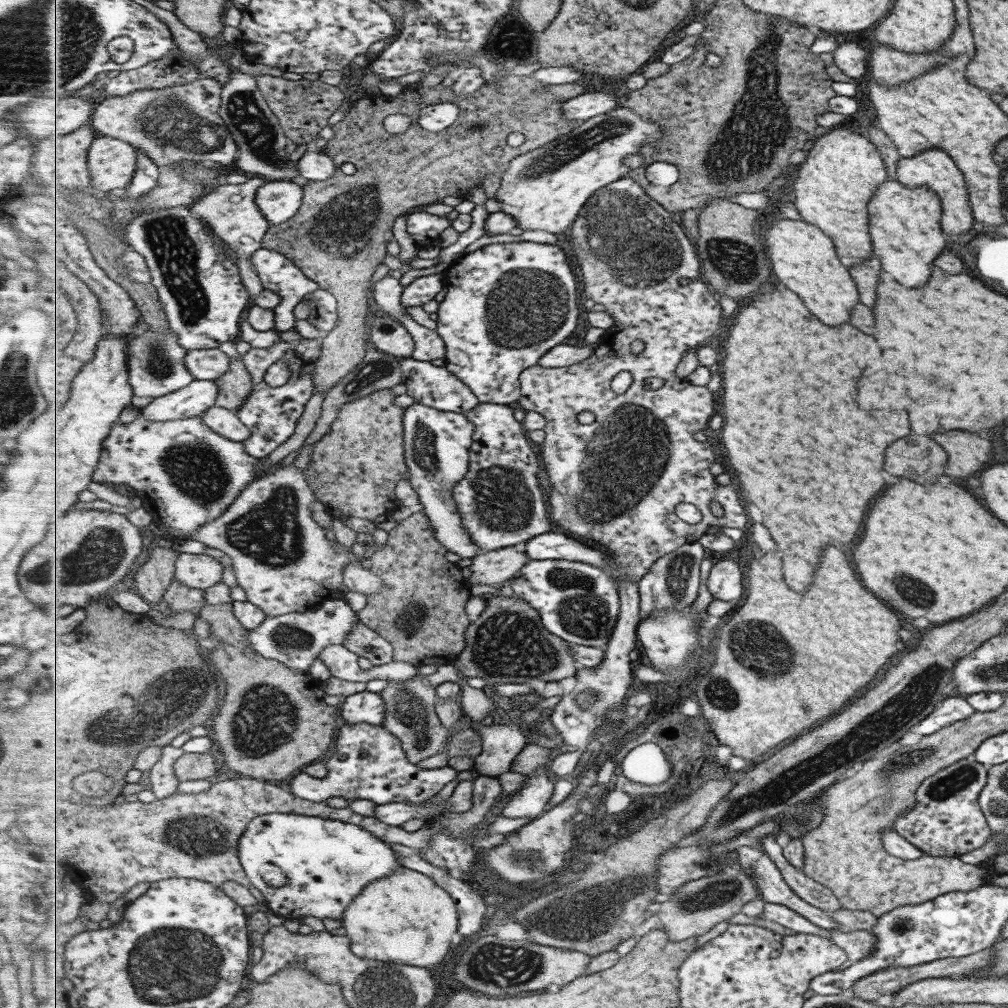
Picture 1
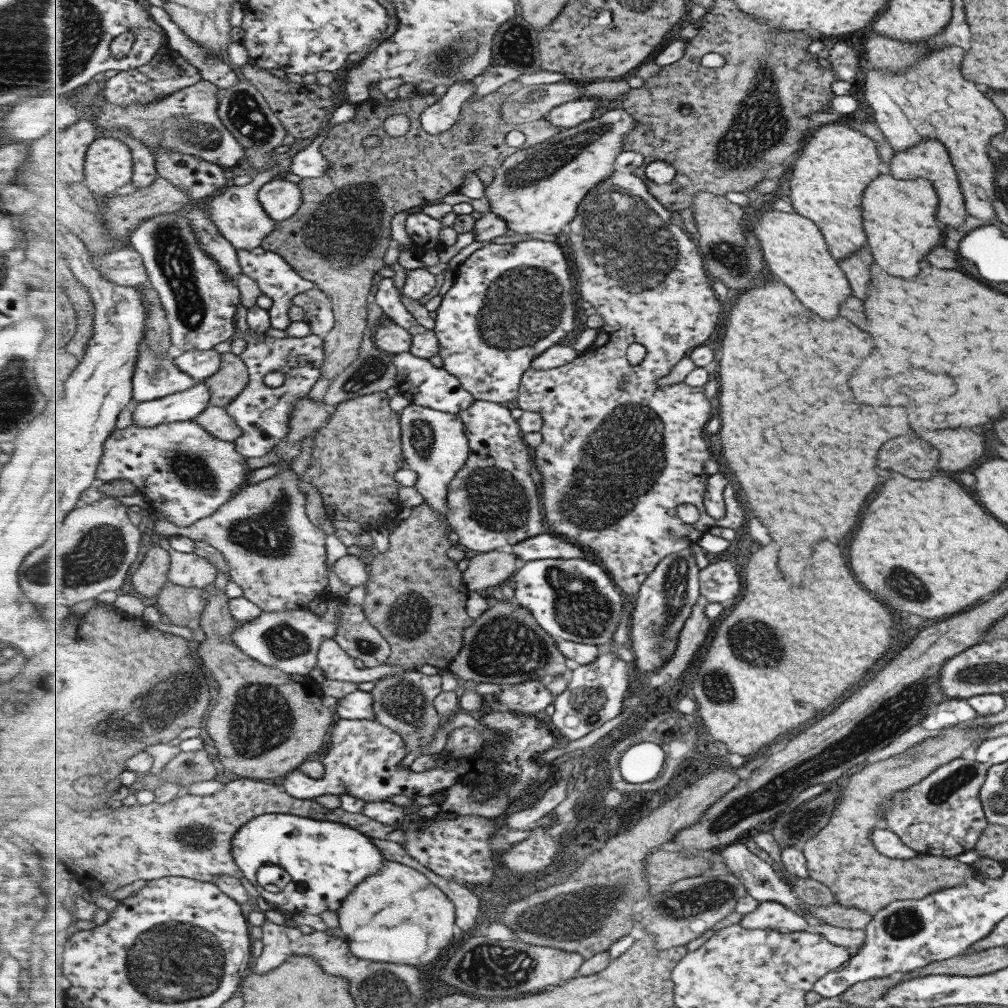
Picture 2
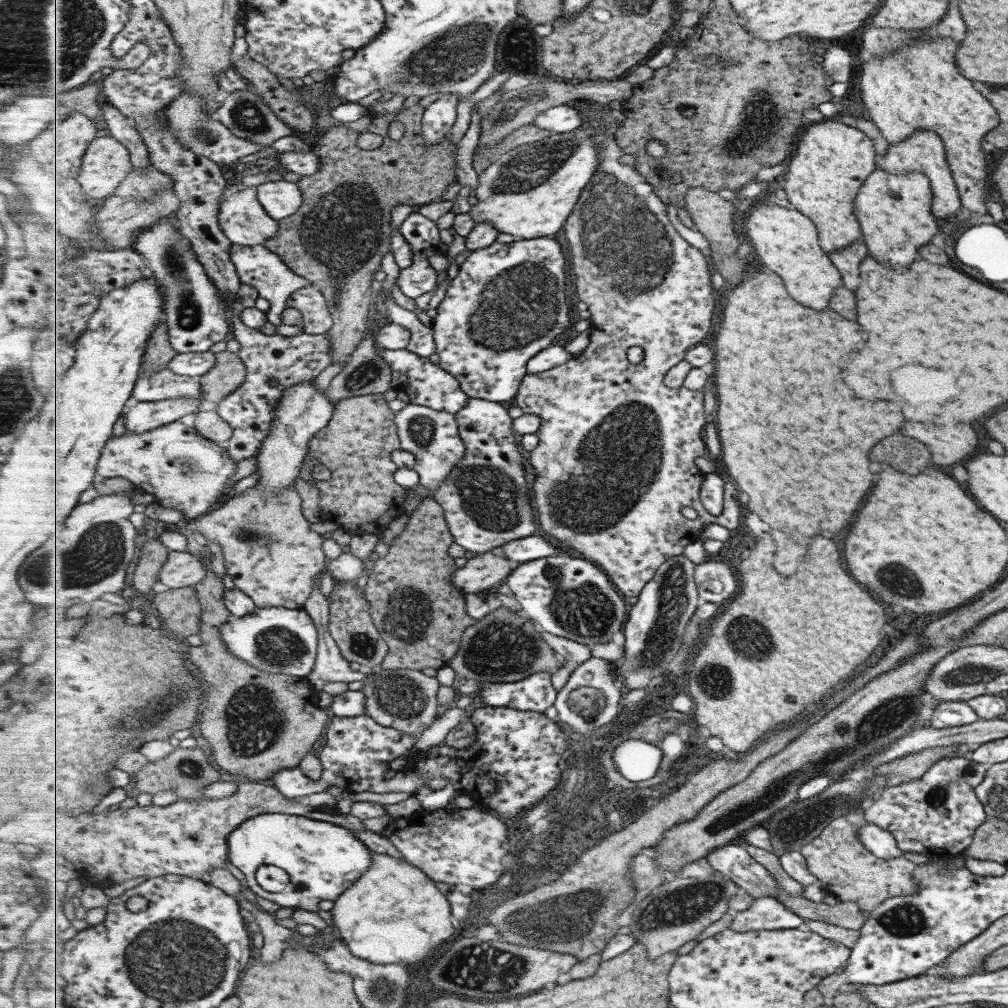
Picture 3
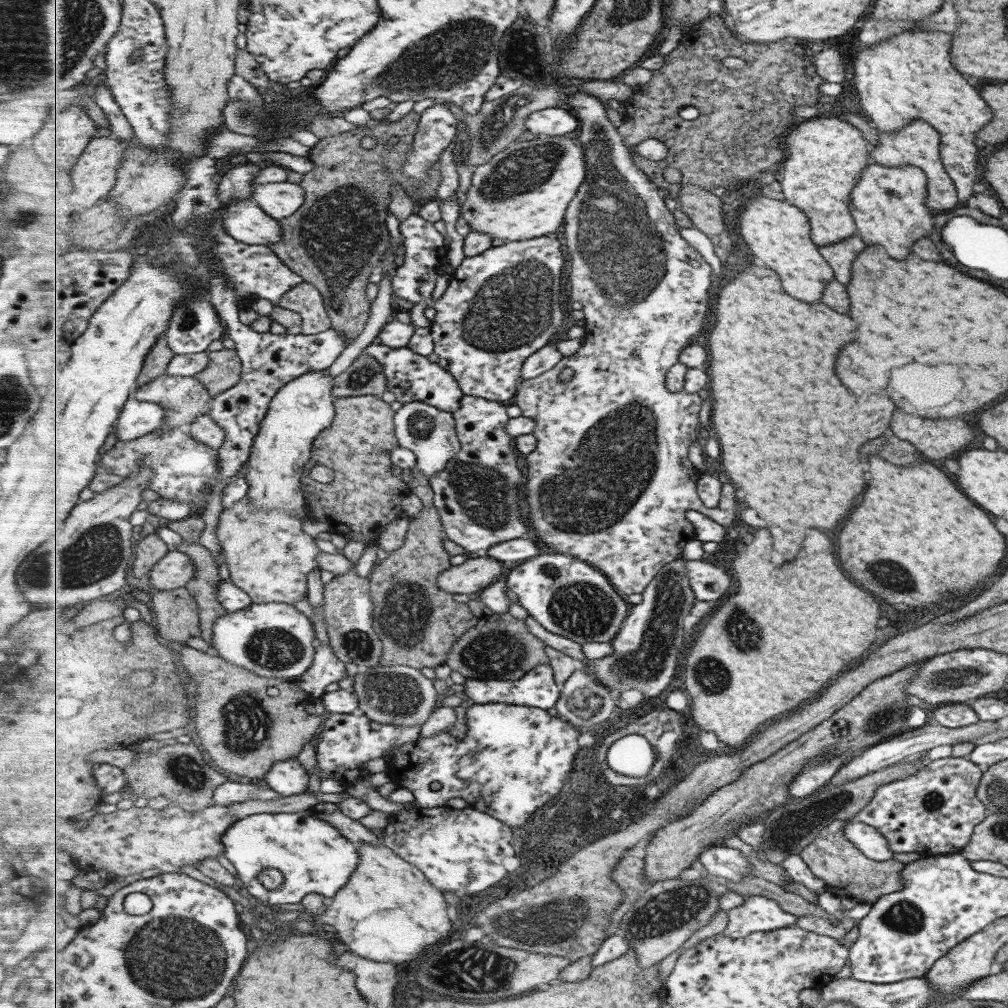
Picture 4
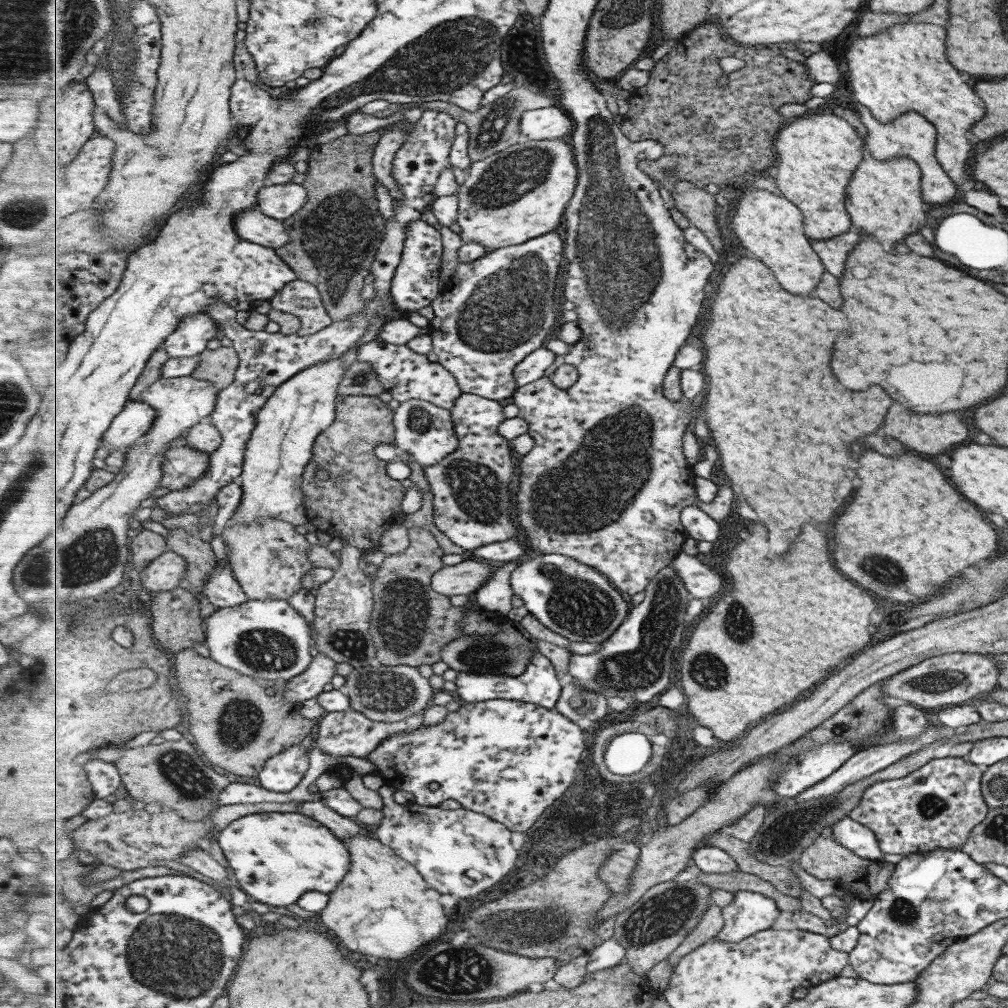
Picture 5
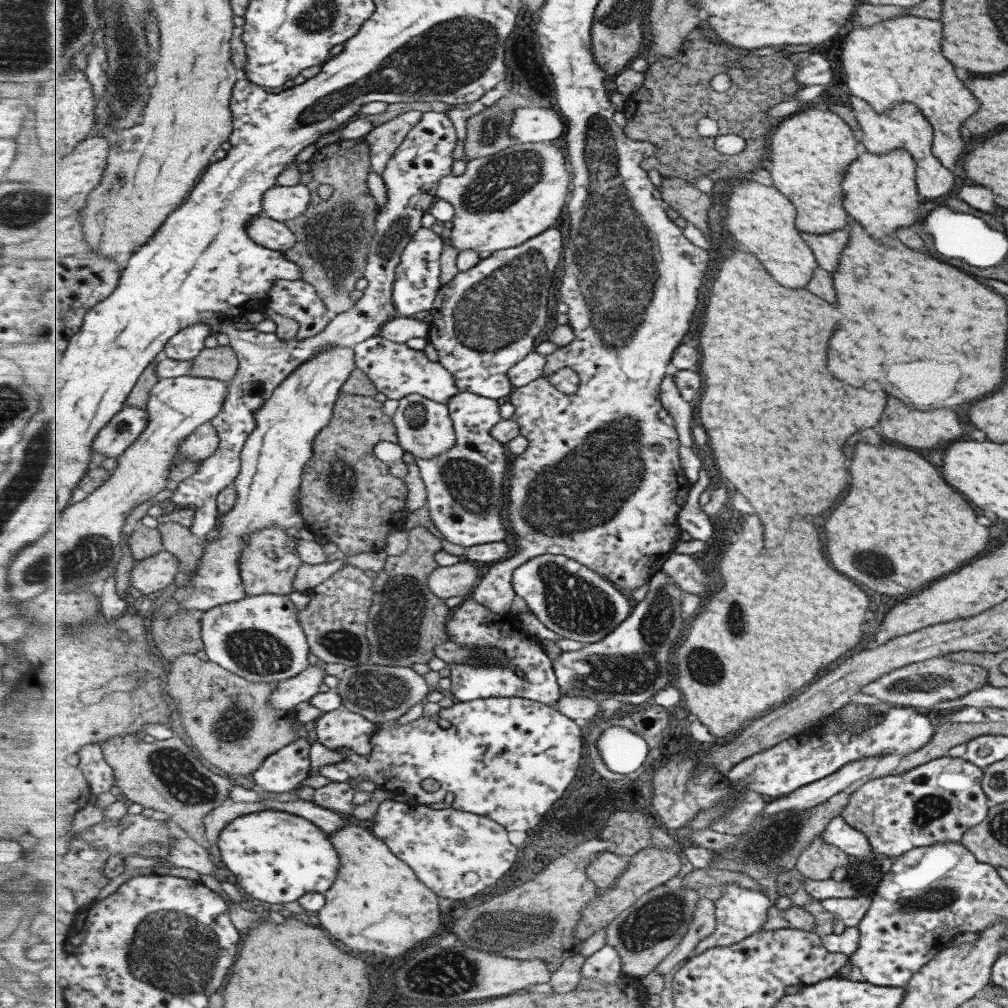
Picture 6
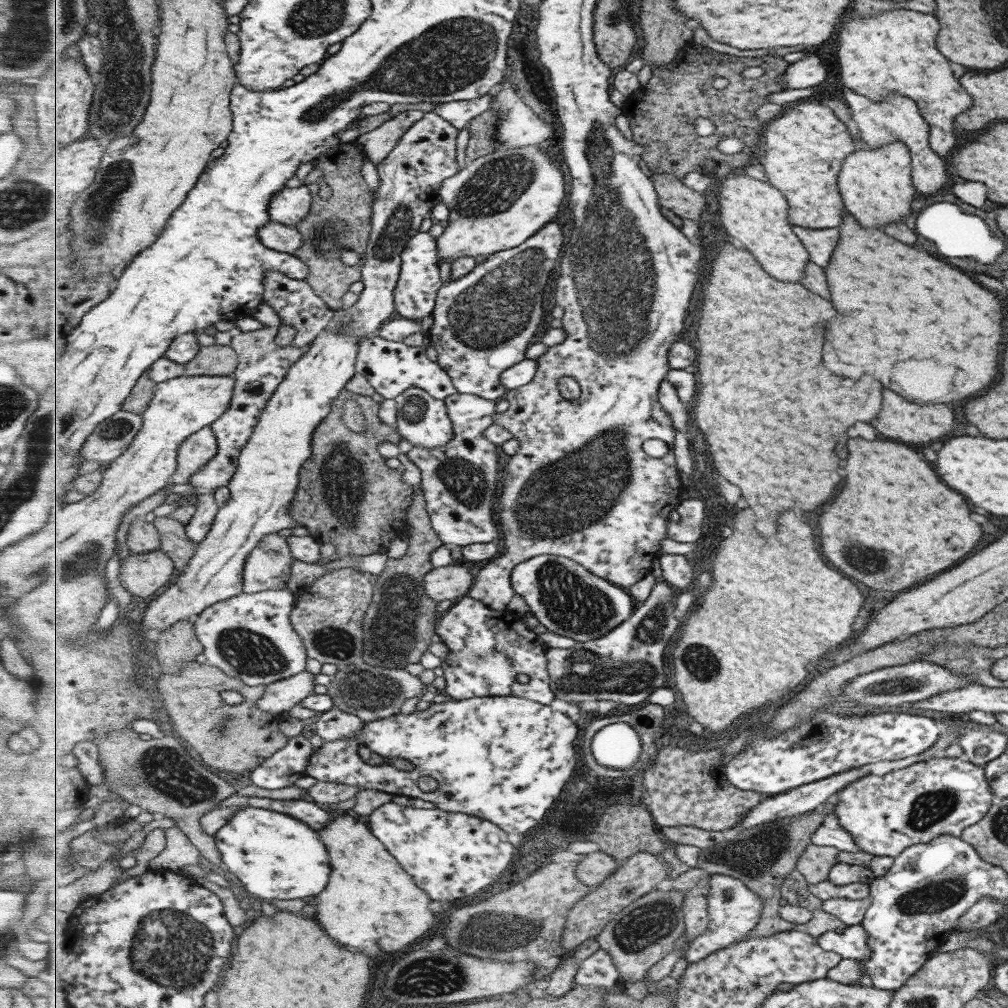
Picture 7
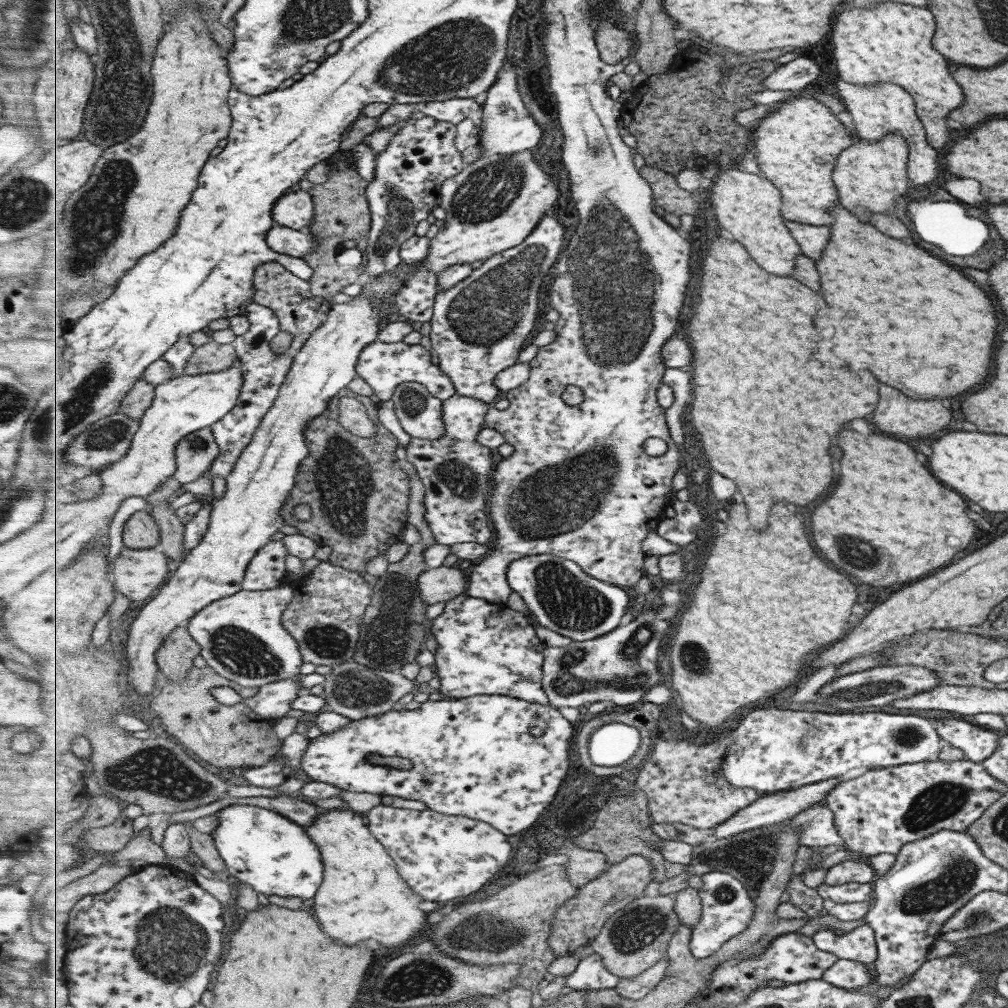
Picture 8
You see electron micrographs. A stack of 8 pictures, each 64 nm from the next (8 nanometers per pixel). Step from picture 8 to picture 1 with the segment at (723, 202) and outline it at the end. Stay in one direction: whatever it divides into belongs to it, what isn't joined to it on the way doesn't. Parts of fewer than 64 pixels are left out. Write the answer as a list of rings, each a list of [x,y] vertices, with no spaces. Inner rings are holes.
[[[779,215],[763,230],[762,236],[773,260],[774,274],[779,276],[777,280],[781,280],[792,292],[797,292],[813,316],[817,316],[823,324],[833,328],[847,324],[851,308],[859,302],[859,294],[848,269],[840,264],[835,245],[828,235],[807,220],[790,220]]]

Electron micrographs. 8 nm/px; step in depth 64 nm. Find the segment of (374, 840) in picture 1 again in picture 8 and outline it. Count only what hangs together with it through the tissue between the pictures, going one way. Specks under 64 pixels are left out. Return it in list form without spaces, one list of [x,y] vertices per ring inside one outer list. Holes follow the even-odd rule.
[[[227,806],[219,810],[220,826],[212,833],[228,872],[257,893],[278,897],[314,898],[323,886],[324,856],[308,829],[272,809]]]

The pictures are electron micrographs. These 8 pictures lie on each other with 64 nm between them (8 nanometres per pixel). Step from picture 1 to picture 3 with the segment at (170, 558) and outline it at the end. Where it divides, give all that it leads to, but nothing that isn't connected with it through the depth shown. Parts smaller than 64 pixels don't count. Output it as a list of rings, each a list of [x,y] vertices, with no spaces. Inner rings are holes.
[[[153,538],[141,548],[141,556],[133,573],[133,584],[139,594],[149,598],[160,580],[161,568],[169,559],[169,550],[161,540]]]

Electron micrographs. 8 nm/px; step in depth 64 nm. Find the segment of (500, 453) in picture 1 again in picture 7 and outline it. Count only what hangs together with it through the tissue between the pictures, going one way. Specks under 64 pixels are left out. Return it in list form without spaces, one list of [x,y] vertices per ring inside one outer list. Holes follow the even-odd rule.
[[[459,392],[449,396],[445,402],[448,406],[449,417],[451,417],[453,421],[453,440],[451,440],[447,446],[435,448],[435,450],[429,450],[429,448],[415,446],[407,452],[409,460],[411,460],[411,462],[415,463],[421,469],[422,488],[428,507],[428,513],[432,519],[433,529],[435,529],[435,532],[437,532],[437,534],[441,537],[441,540],[443,540],[445,546],[457,546],[463,548],[473,544],[501,542],[501,526],[500,521],[497,520],[497,498],[499,497],[499,492],[497,492],[497,490],[499,490],[499,480],[502,480],[501,470],[503,470],[503,468],[501,468],[501,456],[499,456],[500,446],[493,443],[493,441],[489,441],[489,439],[485,439],[485,430],[493,425],[493,420],[495,420],[497,402],[488,400],[487,398],[482,398],[481,396],[475,396],[473,394],[461,394]]]

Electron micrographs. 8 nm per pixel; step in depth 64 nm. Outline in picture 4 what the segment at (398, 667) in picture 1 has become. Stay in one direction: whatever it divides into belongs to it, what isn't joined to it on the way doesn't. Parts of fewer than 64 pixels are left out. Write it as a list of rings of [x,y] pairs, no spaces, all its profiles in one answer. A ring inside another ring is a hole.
[[[313,571],[308,578],[309,592],[308,600],[311,608],[315,611],[314,616],[317,618],[315,621],[316,624],[316,634],[318,640],[320,641],[320,646],[316,649],[316,655],[312,667],[309,668],[307,672],[301,677],[297,678],[297,681],[300,681],[300,686],[305,693],[309,694],[310,698],[319,697],[321,698],[323,694],[327,693],[327,686],[333,684],[333,682],[339,682],[343,678],[352,678],[347,674],[347,666],[345,663],[335,655],[333,647],[329,645],[329,633],[327,633],[327,626],[325,626],[325,619],[322,617],[325,616],[325,584],[322,580],[321,574],[319,571]]]

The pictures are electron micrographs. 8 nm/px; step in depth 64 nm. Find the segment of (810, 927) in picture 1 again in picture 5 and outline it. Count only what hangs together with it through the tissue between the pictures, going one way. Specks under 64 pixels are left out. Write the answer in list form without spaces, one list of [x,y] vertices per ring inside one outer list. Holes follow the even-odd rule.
[[[746,891],[733,895],[733,902],[723,908],[725,926],[715,937],[741,942],[757,932],[773,928],[779,922],[781,910],[773,897]]]

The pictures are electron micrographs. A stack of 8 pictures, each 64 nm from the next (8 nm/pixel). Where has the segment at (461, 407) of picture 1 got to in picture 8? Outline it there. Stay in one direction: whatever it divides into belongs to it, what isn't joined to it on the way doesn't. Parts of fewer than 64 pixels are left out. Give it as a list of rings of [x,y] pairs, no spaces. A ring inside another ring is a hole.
[[[377,339],[361,353],[356,369],[358,376],[374,388],[380,401],[392,400],[397,386],[417,382],[426,386],[432,396],[445,402],[458,393],[451,377],[438,364],[431,362],[431,353],[425,346],[410,346],[405,342],[390,344]]]

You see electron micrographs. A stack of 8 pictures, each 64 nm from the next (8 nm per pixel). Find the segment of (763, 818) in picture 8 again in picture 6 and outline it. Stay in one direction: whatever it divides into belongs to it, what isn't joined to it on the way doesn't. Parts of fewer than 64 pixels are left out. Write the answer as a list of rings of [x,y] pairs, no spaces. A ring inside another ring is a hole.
[[[878,754],[878,756],[851,760],[833,774],[829,774],[829,777],[825,776],[825,778],[809,784],[808,787],[792,792],[791,795],[770,799],[766,806],[764,818],[774,816],[779,812],[802,812],[826,802],[827,798],[841,792],[852,782],[861,780],[863,776],[869,776],[873,772],[875,764],[884,757],[884,754]]]

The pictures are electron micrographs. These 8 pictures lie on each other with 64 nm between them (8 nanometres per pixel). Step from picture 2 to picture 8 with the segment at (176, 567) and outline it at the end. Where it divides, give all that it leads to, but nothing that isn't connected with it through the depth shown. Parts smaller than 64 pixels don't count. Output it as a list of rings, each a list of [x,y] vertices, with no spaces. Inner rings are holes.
[[[123,546],[110,566],[114,587],[129,598],[132,606],[145,602],[170,578],[169,558],[163,550],[131,549]]]

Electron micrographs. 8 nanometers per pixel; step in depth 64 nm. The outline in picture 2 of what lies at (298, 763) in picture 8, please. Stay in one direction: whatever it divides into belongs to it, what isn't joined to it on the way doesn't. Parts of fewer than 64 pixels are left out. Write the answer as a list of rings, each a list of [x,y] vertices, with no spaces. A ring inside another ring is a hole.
[[[337,718],[331,733],[331,749],[322,761],[324,776],[315,780],[300,770],[291,772],[283,786],[298,799],[313,800],[327,794],[349,794],[366,802],[385,802],[387,796],[409,797],[411,800],[431,796],[453,787],[460,780],[457,772],[441,770],[408,762],[408,749],[401,735],[378,720],[345,720]]]

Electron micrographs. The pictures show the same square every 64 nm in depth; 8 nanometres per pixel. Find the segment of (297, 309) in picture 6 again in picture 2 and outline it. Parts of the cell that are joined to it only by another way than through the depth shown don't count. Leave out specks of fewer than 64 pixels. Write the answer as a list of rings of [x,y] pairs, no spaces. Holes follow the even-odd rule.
[[[318,288],[303,292],[294,300],[294,306],[305,308],[305,320],[312,332],[319,337],[327,336],[336,328],[336,311],[328,293]]]

